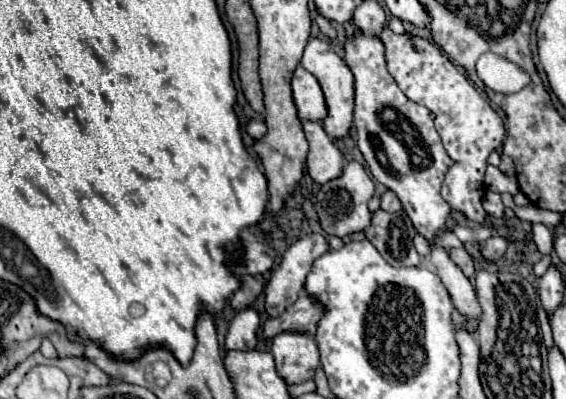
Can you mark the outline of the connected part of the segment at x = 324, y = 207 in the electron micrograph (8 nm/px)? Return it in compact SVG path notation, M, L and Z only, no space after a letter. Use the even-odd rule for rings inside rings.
M350 161L344 167L342 177L328 181L318 191L314 207L320 217L322 229L328 235L336 235L336 237L346 237L346 235L352 235L358 231L366 231L370 227L370 219L372 219L372 213L368 209L368 201L372 195L374 195L374 183L368 177L366 169L358 161Z

